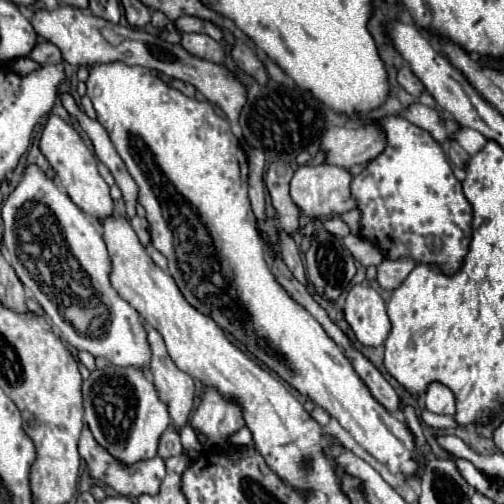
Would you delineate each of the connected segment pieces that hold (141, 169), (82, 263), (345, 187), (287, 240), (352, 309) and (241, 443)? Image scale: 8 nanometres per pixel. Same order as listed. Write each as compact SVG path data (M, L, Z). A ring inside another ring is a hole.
M114 61L114 63L106 63L106 65L92 65L90 67L90 77L86 81L86 87L88 87L88 97L92 99L94 103L94 109L96 109L96 115L98 115L98 121L100 125L108 131L110 135L110 141L114 143L118 155L124 159L126 167L128 167L128 173L130 177L136 181L138 185L138 203L146 209L146 221L150 225L150 235L152 235L152 245L168 259L168 271L170 275L174 277L178 289L182 291L184 299L196 307L200 313L212 317L224 331L232 333L234 339L238 339L254 357L258 357L260 361L264 361L270 369L274 369L284 381L288 381L292 387L296 387L302 395L310 397L312 401L316 401L320 407L324 407L332 417L336 417L340 421L340 425L356 439L356 443L360 443L372 457L376 457L378 461L386 463L388 469L392 473L398 473L402 471L406 477L410 477L418 463L410 459L412 451L414 451L414 439L412 439L412 433L408 431L408 427L398 419L394 417L392 413L388 413L368 391L368 387L362 383L362 379L356 375L356 371L352 369L352 363L350 359L344 355L344 351L326 335L326 331L320 327L320 323L308 313L304 311L304 307L300 307L278 283L276 279L272 279L272 273L264 261L264 241L260 237L260 231L258 231L258 221L252 213L252 207L250 207L250 199L248 199L248 161L246 161L246 153L244 149L240 147L238 139L234 137L234 133L230 131L230 123L226 117L218 115L212 105L208 101L198 101L198 99L192 99L192 97L186 97L184 93L180 93L178 89L170 87L168 83L164 83L158 75L154 75L150 69L144 69L144 67L130 67L126 65L124 61Z
M34 163L24 169L22 181L4 201L2 221L4 221L4 239L2 239L4 257L14 267L22 285L32 291L32 297L44 309L52 325L60 331L62 339L66 339L76 349L92 353L94 357L98 355L106 357L112 365L120 365L120 367L134 365L140 369L148 365L150 347L146 341L146 331L142 327L140 315L112 289L108 281L110 257L106 251L106 243L102 239L100 223L84 215L72 203L66 191Z
M322 163L316 167L302 165L296 169L296 173L290 181L290 195L292 195L292 201L300 207L300 211L312 219L340 215L350 209L356 209L356 205L358 205L358 201L352 197L350 183L352 183L352 173L344 167L328 165L328 163Z
M280 235L280 245L282 245L282 259L286 263L286 267L292 271L292 275L302 283L302 285L308 285L308 277L306 277L306 271L304 271L304 263L298 255L298 249L296 249L296 243L290 235Z
M354 285L348 291L344 317L362 345L382 345L390 333L386 303L370 285Z
M242 427L242 429L238 429L236 433L232 433L228 441L230 441L230 445L234 445L234 447L250 447L250 445L252 445L252 433L250 433L248 427Z

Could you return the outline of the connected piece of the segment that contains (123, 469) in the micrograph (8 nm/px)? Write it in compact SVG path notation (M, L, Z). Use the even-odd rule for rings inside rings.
M84 425L82 429L82 437L80 437L80 443L78 443L78 449L80 449L80 457L86 461L86 467L88 467L88 473L92 479L112 487L116 493L120 495L126 495L126 497L140 497L142 493L150 493L150 495L156 495L158 487L160 487L160 481L164 479L164 473L166 473L166 467L164 467L164 459L162 457L154 457L154 459L146 459L146 461L138 461L138 463L132 463L132 465L126 465L122 461L118 461L116 457L112 457L96 439L94 435L90 433L88 425Z

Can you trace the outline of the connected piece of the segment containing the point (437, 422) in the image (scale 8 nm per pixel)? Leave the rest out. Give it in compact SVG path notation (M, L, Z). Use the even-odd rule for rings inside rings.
M424 409L424 411L420 413L420 419L422 419L424 423L428 423L430 427L434 427L434 429L448 429L448 427L456 429L456 427L460 427L454 417L450 417L450 415L436 415L436 413L430 413L428 409Z

